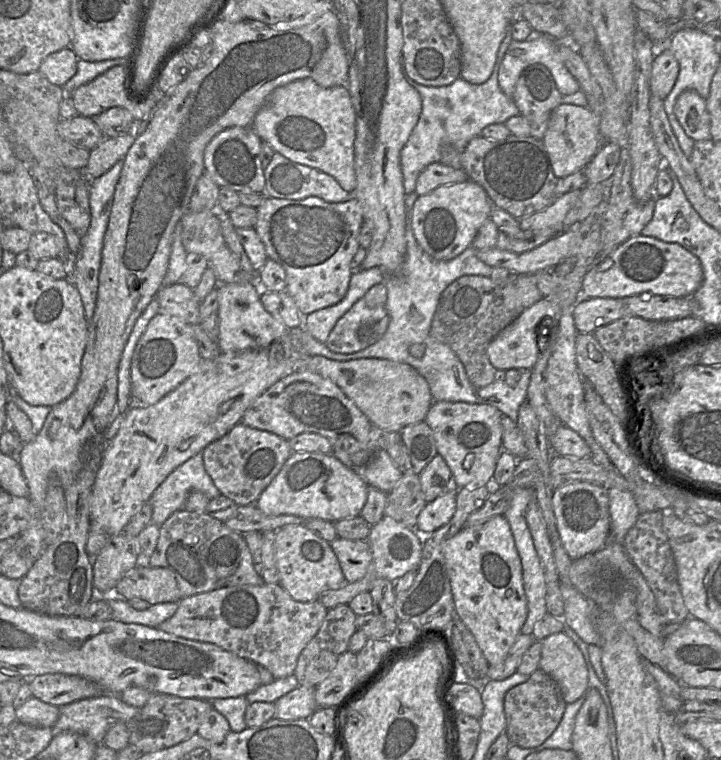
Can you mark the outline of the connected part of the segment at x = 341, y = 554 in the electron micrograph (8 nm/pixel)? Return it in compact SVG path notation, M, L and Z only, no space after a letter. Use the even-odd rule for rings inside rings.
M337 536L330 543L348 583L362 579L372 561L367 540L348 540Z

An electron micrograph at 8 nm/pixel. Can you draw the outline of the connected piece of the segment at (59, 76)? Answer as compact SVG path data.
M71 47L50 54L42 63L39 72L50 83L63 87L77 72L78 57Z

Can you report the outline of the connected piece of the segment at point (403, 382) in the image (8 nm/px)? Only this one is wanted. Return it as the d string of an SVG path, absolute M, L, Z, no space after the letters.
M319 355L302 356L296 361L296 372L316 373L336 384L365 414L372 425L388 432L425 420L433 398L427 381L412 366L386 359L367 358L335 361Z

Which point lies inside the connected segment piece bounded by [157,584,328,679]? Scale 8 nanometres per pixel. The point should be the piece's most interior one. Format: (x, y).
(264, 624)

